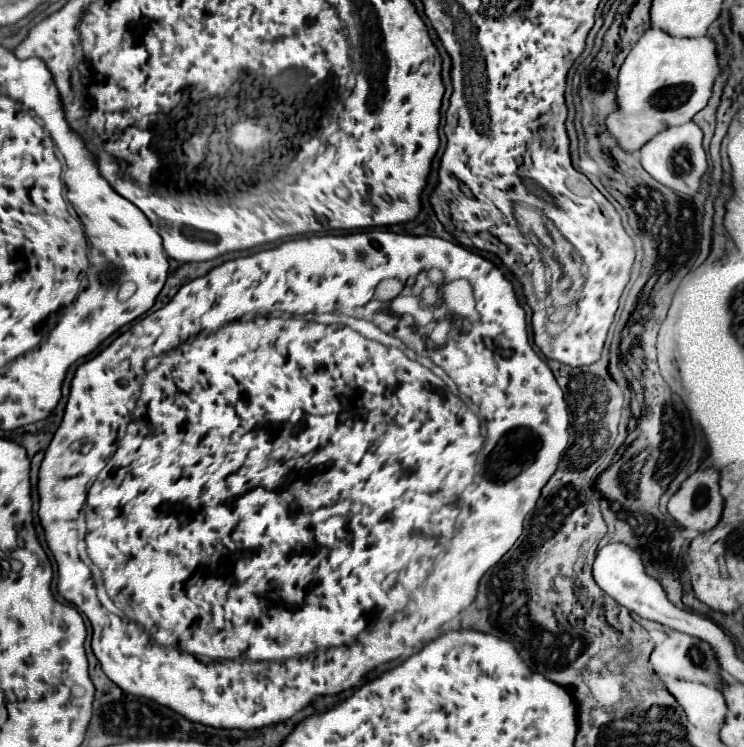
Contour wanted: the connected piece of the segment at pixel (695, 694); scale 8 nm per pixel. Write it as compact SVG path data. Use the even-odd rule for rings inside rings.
M657 672L655 676L661 680L667 692L673 694L675 700L683 706L691 724L695 724L701 730L709 728L717 730L723 724L727 706L723 694L717 688L709 688L705 684L693 684L689 680L673 680Z

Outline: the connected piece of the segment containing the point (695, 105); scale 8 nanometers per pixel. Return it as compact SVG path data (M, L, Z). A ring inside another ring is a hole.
M649 28L639 42L631 48L627 54L619 76L617 76L617 108L619 112L611 112L605 118L607 132L615 138L619 148L625 152L633 154L643 148L657 132L663 132L665 128L671 126L681 126L691 122L691 118L703 110L711 98L711 86L719 74L717 66L717 54L715 54L715 44L711 38L701 36L701 38L673 38L661 30Z

